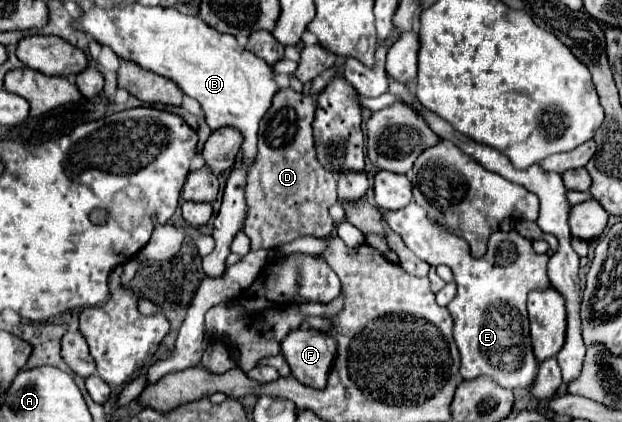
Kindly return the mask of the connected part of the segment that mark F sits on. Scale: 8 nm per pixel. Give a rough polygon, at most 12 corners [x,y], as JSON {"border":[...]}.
{"border":[[314,328],[282,340],[294,378],[322,390],[336,340]]}

